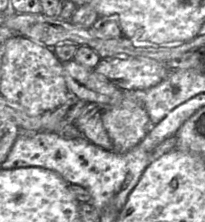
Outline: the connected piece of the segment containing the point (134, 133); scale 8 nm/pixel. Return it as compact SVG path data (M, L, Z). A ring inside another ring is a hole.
M123 90L124 99L120 105L105 106L100 117L113 145L113 151L126 153L140 143L151 126L150 118L143 103L139 99L142 90Z

